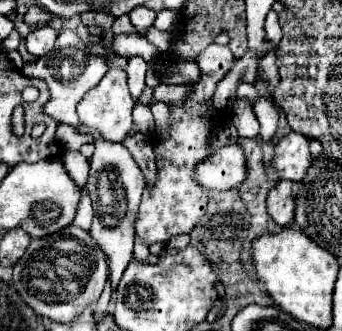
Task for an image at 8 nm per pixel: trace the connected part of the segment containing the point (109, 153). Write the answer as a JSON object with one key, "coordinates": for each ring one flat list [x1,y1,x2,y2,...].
{"coordinates":[[97,138,95,154,91,156,89,182,85,186,95,210,95,218,93,218,89,234,97,240,97,244,109,258,109,280,111,280,113,292,117,290,121,274,125,272,127,264,133,258,135,218,137,218,143,186,145,186,143,172,139,170,137,162,133,162,131,152,121,142,109,142,109,140]]}

